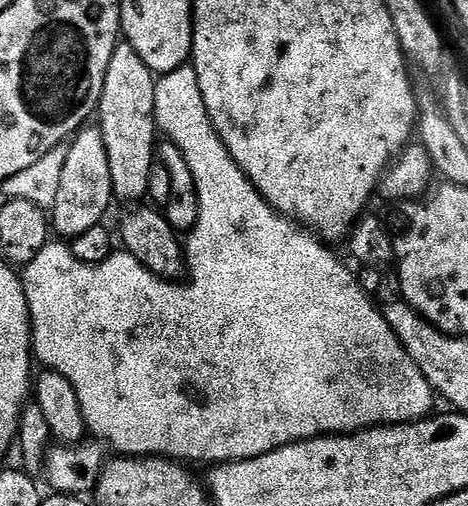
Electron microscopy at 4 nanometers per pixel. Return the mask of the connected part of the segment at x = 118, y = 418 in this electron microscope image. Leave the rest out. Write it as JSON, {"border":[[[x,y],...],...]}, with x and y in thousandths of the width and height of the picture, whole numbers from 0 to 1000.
{"border":[[[408,125],[335,156],[329,233],[340,267],[389,296],[389,312],[397,312],[406,344],[415,344],[415,368],[423,368],[423,439],[400,460],[393,482],[402,561],[344,553],[316,538],[303,518],[295,518],[295,510],[271,502],[241,502],[216,522],[177,522],[158,510],[152,488],[137,478],[107,478],[81,494],[81,510],[73,510],[66,526],[53,528],[47,538],[51,579],[68,630],[68,700],[75,717],[94,719],[85,723],[132,739],[132,747],[158,763],[158,779],[167,779],[167,802],[175,802],[175,826],[188,854],[205,860],[199,864],[216,879],[233,887],[239,883],[248,891],[241,895],[274,905],[357,905],[378,913],[429,909],[436,921],[459,921],[483,917],[489,909],[532,909],[613,877],[669,870],[673,862],[776,854],[782,846],[808,846],[823,838],[876,838],[882,830],[925,820],[927,777],[919,755],[902,747],[902,731],[885,723],[850,676],[842,652],[833,652],[818,615],[795,603],[797,587],[769,563],[763,540],[750,538],[682,466],[630,435],[588,419],[526,352],[526,344],[515,340],[509,320],[491,312],[476,281],[462,275],[432,178],[423,170],[423,146]]]}

